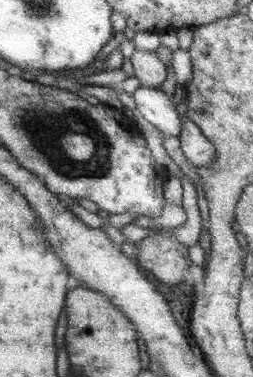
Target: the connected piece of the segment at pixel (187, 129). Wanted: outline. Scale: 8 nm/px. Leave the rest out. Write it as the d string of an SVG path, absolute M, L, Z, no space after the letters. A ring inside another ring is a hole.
M184 116L184 120L185 122L177 136L184 157L198 168L212 166L213 160L216 158L216 148L212 146L194 122L186 116Z

